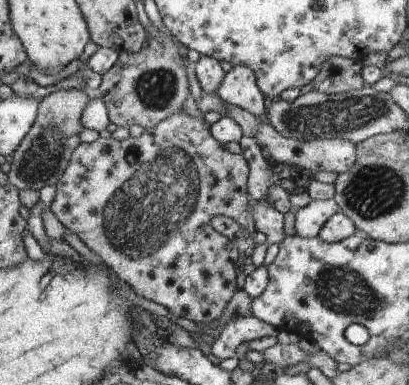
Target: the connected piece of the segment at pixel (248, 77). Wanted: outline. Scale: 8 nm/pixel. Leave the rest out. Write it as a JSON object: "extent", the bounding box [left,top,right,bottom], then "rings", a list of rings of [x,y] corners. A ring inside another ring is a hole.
{"extent":[217,65,266,118],"rings":[[[235,65],[226,73],[217,93],[224,102],[243,108],[257,118],[266,112],[265,94],[258,86],[255,72],[248,65]]]}

